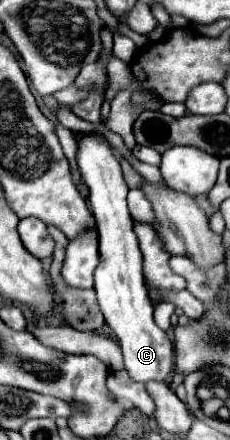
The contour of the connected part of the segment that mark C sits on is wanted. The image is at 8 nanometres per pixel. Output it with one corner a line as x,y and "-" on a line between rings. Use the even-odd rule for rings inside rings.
80,132
76,164
84,184
90,190
88,202
96,218
100,264
94,272
94,290
106,324
112,328
122,348
126,370
134,382
146,384
150,380
166,380
174,368
174,350
170,338
164,330
156,326
152,316
154,308
148,298
148,290
142,276
142,252
134,234
134,220
126,206
128,186
124,182
120,162
102,136

